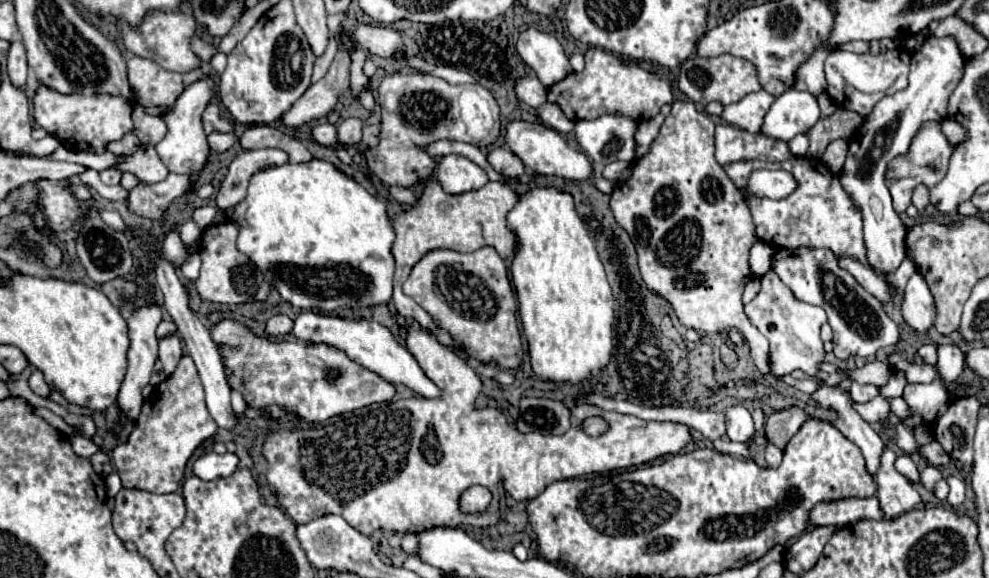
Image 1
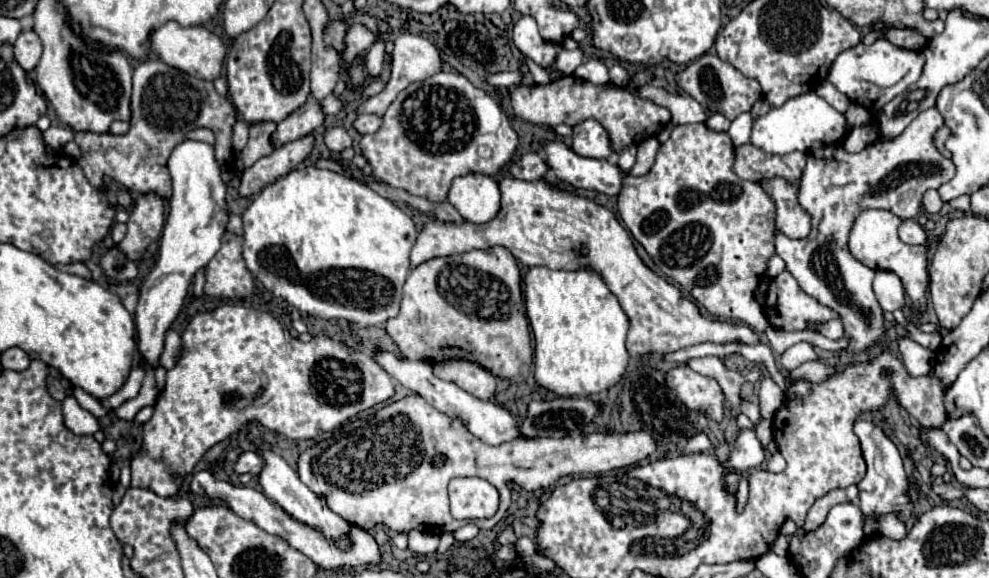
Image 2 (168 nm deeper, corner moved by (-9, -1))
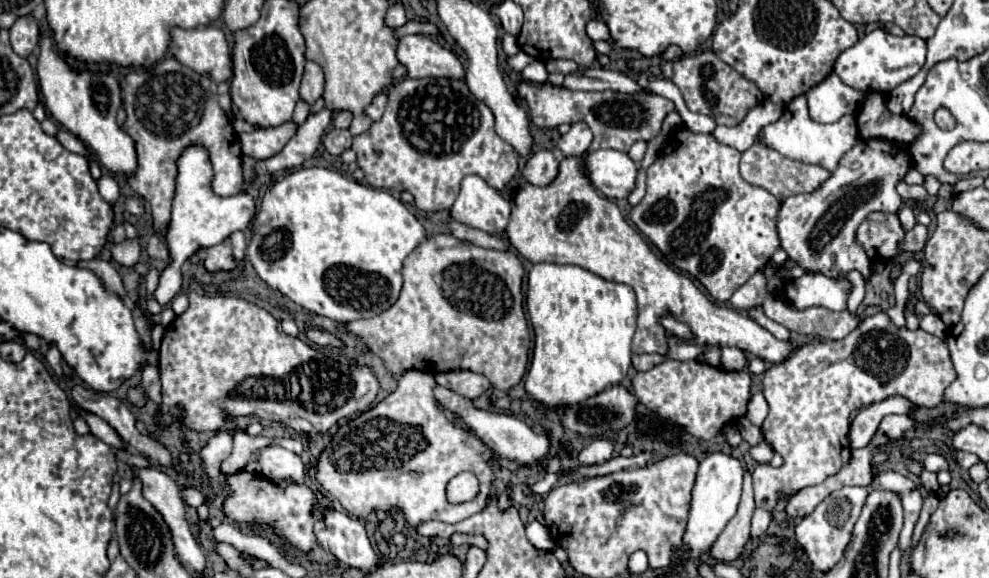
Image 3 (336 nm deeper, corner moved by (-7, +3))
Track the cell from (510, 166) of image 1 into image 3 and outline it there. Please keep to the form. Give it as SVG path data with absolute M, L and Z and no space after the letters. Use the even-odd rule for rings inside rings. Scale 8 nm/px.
M540 150L528 158L522 174L534 186L548 186L558 174L558 164L560 162L550 150Z

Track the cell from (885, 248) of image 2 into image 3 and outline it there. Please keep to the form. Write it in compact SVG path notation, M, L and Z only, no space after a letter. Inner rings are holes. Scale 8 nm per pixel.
M872 212L858 228L856 240L864 246L868 258L874 262L890 260L898 252L898 242L904 238L898 214Z

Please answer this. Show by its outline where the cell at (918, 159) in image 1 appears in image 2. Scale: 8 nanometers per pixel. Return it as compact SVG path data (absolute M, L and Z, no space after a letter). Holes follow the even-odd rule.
M930 108L922 114L918 114L918 118L896 140L874 142L856 154L844 152L842 146L826 146L826 148L820 148L820 150L814 150L812 154L808 154L808 162L806 162L804 174L800 180L798 200L800 200L800 206L804 210L808 210L812 216L812 232L804 240L790 240L784 234L776 234L776 254L786 262L786 270L796 278L798 286L802 286L802 290L806 290L806 294L810 294L824 306L830 306L838 314L838 318L844 324L844 336L850 342L846 348L848 354L866 352L870 346L878 344L880 336L886 332L884 312L872 292L874 270L870 270L868 266L858 262L848 250L850 226L852 226L856 214L864 208L890 210L892 214L896 214L902 220L916 218L922 212L920 206L922 206L924 192L930 188L938 190L942 184L952 180L954 162L944 158L938 152L938 148L934 146L934 134L938 132L940 126L944 126L942 114L938 114L936 108Z

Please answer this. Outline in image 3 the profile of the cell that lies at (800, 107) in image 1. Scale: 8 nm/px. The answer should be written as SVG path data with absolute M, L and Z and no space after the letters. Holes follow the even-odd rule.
M800 96L800 98L794 98L784 114L780 116L778 122L774 124L768 124L760 130L760 140L778 150L780 154L784 154L786 158L792 158L792 160L798 160L798 162L804 162L804 164L816 164L816 166L822 166L830 172L836 170L840 158L856 144L860 142L860 132L858 132L858 126L856 126L856 118L854 116L844 116L840 118L836 124L818 124L818 122L812 122L810 116L808 116L808 104L806 104L806 98Z

